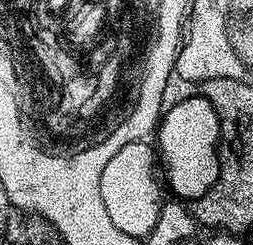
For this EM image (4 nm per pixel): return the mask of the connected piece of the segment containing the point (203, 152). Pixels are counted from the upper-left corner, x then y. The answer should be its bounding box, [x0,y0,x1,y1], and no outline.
[162,100,218,196]

